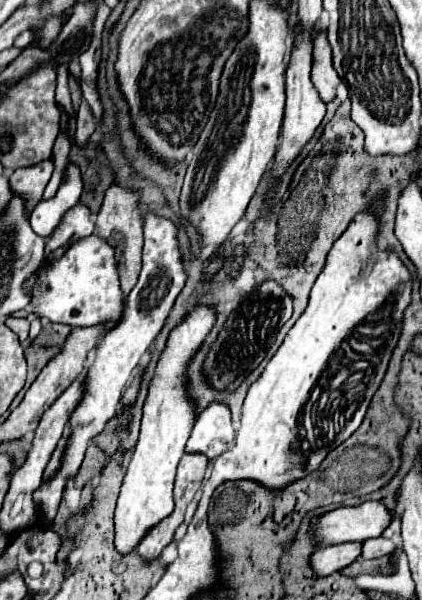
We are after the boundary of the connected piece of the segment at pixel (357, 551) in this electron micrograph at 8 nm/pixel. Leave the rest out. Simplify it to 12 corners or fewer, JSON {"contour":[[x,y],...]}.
{"contour":[[363,543],[327,545],[313,553],[317,575],[345,569]]}

